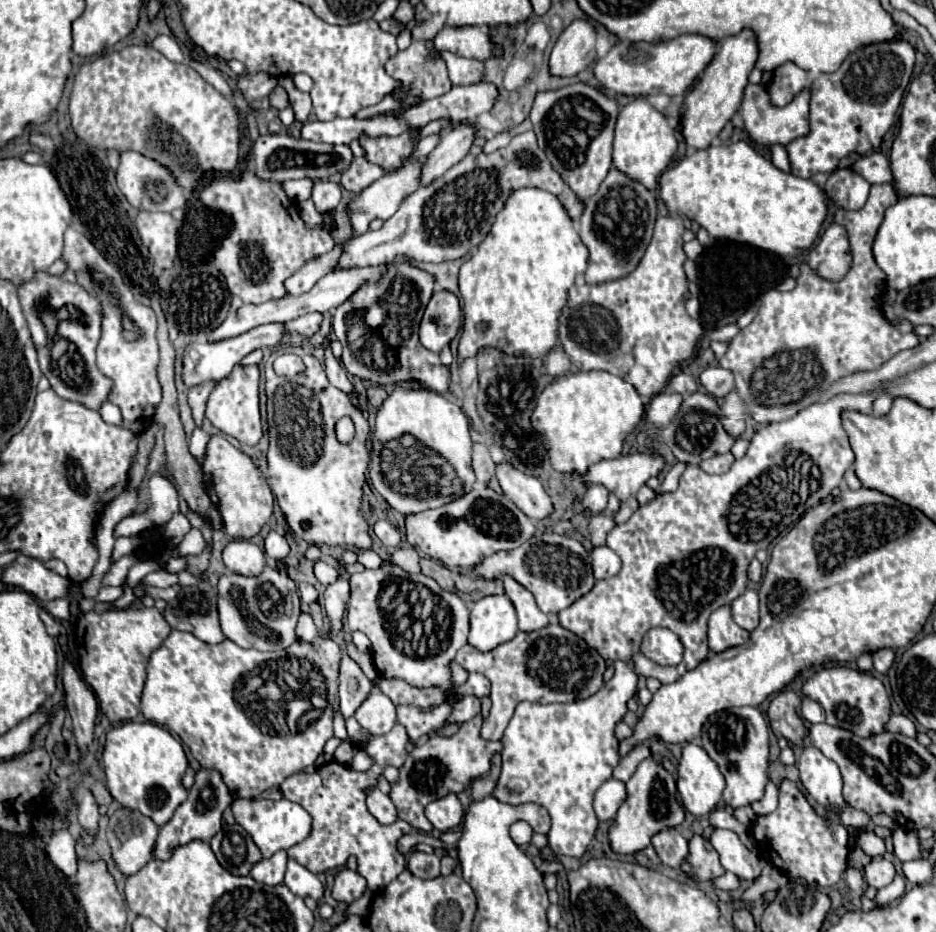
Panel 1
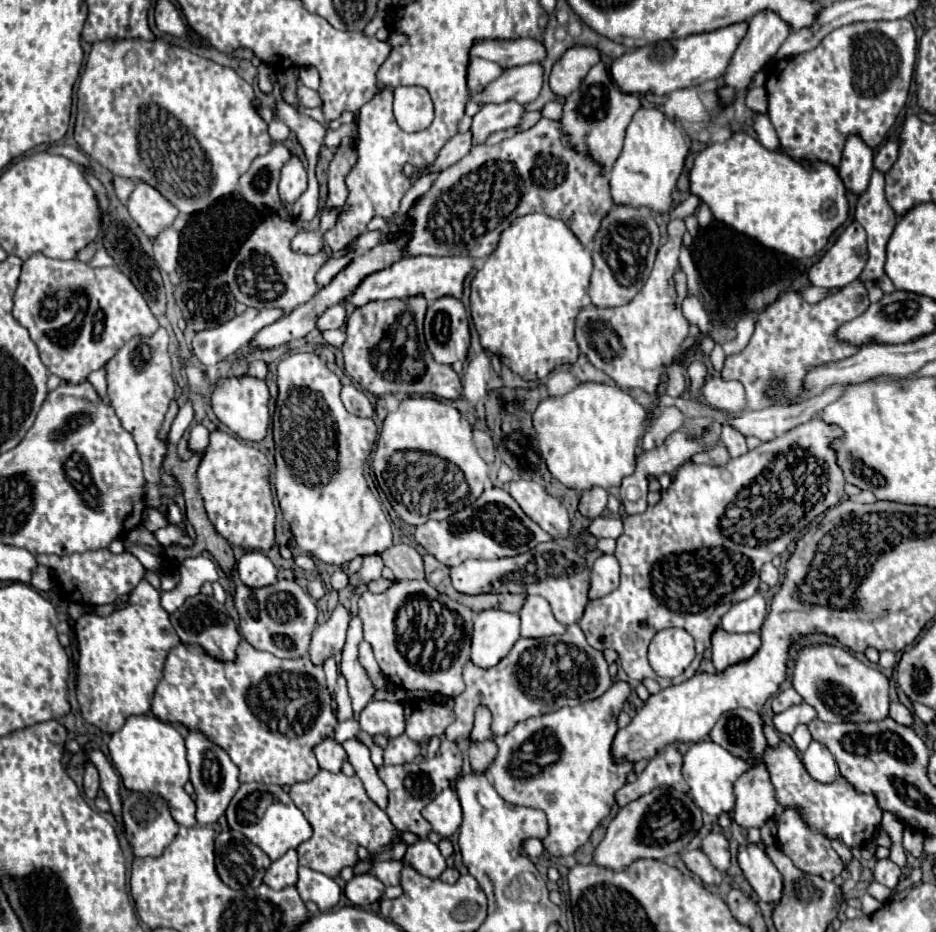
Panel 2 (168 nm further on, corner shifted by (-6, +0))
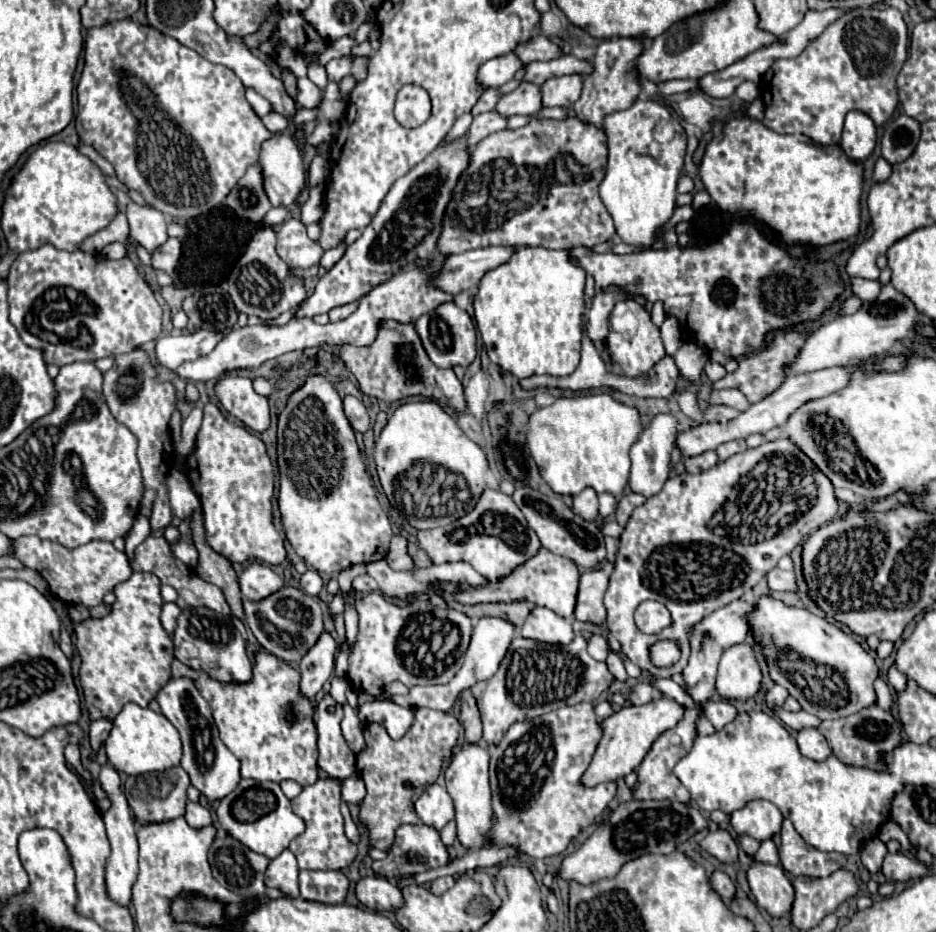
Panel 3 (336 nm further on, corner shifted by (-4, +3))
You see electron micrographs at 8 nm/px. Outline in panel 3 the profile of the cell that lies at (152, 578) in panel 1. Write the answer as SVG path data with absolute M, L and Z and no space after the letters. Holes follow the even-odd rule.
M20 536L10 540L10 544L14 548L12 556L18 558L26 568L36 570L48 582L52 594L66 604L84 604L88 608L98 606L116 584L128 580L132 574L126 554L116 550L112 542L106 540L94 540L78 548L66 548L58 542L42 540L38 536Z

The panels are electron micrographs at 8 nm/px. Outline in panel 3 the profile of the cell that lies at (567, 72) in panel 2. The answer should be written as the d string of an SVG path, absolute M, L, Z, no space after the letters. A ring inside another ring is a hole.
M580 76L550 78L542 84L542 106L562 106L570 108L582 92Z

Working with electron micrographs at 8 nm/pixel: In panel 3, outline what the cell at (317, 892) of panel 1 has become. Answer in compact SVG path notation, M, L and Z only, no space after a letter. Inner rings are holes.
M300 870L300 898L322 904L342 904L348 894L348 878L334 870Z

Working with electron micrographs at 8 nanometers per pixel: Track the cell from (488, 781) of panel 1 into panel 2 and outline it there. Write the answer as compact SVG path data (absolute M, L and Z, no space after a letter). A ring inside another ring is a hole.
M470 741L470 763L472 763L472 771L484 773L486 769L490 769L492 761L496 759L496 753L498 753L498 747L492 741L484 741L484 743Z

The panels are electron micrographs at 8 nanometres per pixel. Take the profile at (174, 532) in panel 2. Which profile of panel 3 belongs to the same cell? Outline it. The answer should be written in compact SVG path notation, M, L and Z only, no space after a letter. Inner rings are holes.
M182 536L180 542L172 544L172 552L174 552L174 556L176 556L178 560L182 560L186 566L196 568L196 564L198 564L198 552L196 552L192 540L188 540L186 536Z

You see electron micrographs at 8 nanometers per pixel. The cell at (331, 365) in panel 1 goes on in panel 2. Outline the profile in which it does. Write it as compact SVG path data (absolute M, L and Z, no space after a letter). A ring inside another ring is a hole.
M344 385L340 397L342 397L344 407L352 415L358 415L358 417L372 417L374 415L374 407L368 401L368 397L360 389L356 389L354 385Z

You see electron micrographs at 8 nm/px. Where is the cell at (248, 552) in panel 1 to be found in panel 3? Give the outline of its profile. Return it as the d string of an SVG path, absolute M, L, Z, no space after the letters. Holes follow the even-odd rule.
M250 564L242 574L240 574L240 590L242 598L250 602L260 602L268 598L270 594L278 592L282 588L282 580L278 574L274 574L266 564Z

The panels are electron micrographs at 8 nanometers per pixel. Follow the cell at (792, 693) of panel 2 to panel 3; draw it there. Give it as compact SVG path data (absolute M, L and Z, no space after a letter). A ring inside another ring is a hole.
M774 684L774 686L768 690L768 694L766 694L766 704L768 704L770 708L772 708L772 706L782 706L786 698L788 698L786 688L782 688L782 686Z

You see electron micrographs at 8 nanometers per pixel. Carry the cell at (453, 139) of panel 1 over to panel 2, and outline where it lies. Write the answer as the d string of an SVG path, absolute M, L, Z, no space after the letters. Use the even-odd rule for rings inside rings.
M500 103L500 105L484 105L472 117L472 145L482 145L492 133L516 127L522 119L524 107L518 103Z

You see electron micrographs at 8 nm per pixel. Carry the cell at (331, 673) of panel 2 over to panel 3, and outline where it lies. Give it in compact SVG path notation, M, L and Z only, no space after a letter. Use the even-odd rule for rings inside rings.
M324 694L324 698L316 706L316 726L318 726L318 766L330 778L346 780L356 774L354 752L348 748L342 732L340 732L342 708L340 704Z

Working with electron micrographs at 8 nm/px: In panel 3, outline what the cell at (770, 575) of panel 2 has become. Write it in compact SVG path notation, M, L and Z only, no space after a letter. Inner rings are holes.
M774 568L774 570L768 572L768 586L770 586L770 590L794 592L796 590L796 574L780 570L780 568Z

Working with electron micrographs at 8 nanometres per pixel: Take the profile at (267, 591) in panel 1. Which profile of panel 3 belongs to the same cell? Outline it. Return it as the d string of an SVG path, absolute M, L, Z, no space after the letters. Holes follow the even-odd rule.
M284 586L280 592L274 592L274 596L268 596L258 604L244 602L244 614L248 628L262 644L262 648L286 662L300 662L306 650L310 650L324 632L320 604L312 596L306 596L302 590L292 586Z

